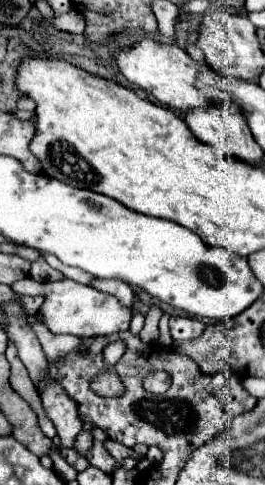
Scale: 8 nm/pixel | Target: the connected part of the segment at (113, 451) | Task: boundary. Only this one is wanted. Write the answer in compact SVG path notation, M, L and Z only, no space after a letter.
M108 439L108 441L104 443L104 447L106 447L108 453L118 461L118 467L120 467L120 461L126 459L126 457L140 457L140 453L136 453L134 449L130 449L130 447L114 441L114 439Z

